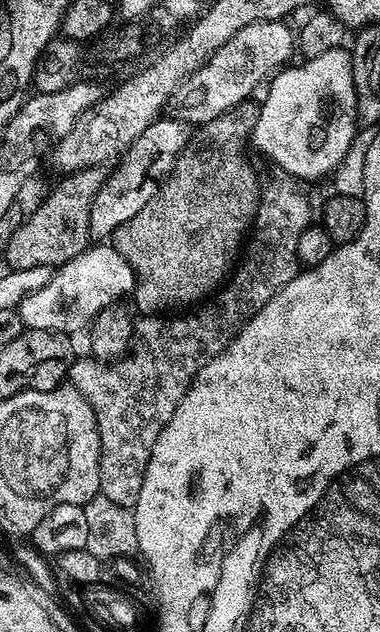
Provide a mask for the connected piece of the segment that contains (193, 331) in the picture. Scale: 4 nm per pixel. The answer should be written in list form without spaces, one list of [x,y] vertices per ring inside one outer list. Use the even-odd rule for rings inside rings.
[[[281,178],[282,180],[274,180],[268,183],[262,190],[262,201],[258,207],[258,213],[254,219],[254,226],[248,233],[248,239],[244,244],[244,251],[241,253],[240,259],[237,261],[236,267],[233,269],[232,275],[203,303],[201,306],[195,307],[193,310],[187,311],[185,314],[174,314],[169,318],[146,318],[142,324],[142,349],[138,353],[127,355],[125,358],[115,360],[113,362],[99,362],[97,359],[90,360],[75,359],[74,365],[70,368],[69,379],[72,381],[73,387],[80,390],[80,394],[92,406],[92,410],[96,414],[96,422],[98,423],[98,433],[100,434],[100,446],[102,453],[100,454],[100,492],[107,496],[109,501],[116,503],[126,509],[133,509],[136,498],[140,494],[140,486],[144,482],[144,470],[148,466],[148,458],[152,454],[152,446],[156,442],[156,438],[160,434],[160,430],[164,430],[164,426],[172,418],[172,414],[176,410],[176,406],[180,406],[180,402],[184,398],[184,394],[190,389],[190,383],[198,377],[198,371],[204,366],[208,366],[208,362],[212,362],[212,358],[216,358],[228,345],[236,338],[236,334],[243,326],[262,309],[262,307],[272,299],[275,294],[282,289],[288,282],[292,282],[292,278],[297,276],[300,271],[298,263],[298,255],[296,254],[296,245],[300,243],[300,234],[304,234],[304,230],[312,222],[310,216],[310,200],[306,197],[305,187],[300,186],[299,181],[293,178]]]

